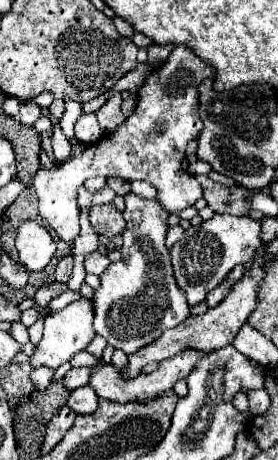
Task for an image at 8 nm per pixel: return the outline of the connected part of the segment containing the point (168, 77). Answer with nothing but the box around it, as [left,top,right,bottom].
[32,47,214,243]

